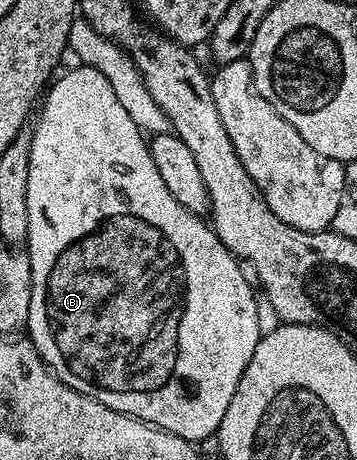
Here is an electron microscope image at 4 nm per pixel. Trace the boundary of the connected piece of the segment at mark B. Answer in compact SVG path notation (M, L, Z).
M83 64L77 65L77 67L77 70L66 71L60 79L57 77L55 81L47 87L46 93L42 98L42 104L44 100L44 111L41 112L40 119L37 120L36 126L33 125L31 127L30 170L26 176L26 209L30 211L30 228L28 229L28 236L26 239L26 253L29 258L30 272L32 273L32 291L30 292L26 334L32 343L32 347L40 354L40 359L44 361L45 366L47 366L56 377L61 378L61 380L70 388L74 388L78 392L82 392L86 396L90 396L94 400L106 404L106 408L114 408L114 412L122 412L131 418L149 422L151 426L157 426L166 432L174 432L174 436L182 436L188 442L199 444L203 442L205 438L213 437L216 431L220 429L222 416L226 416L226 408L230 408L230 400L234 396L234 388L238 388L238 380L242 380L242 372L246 372L246 364L250 364L250 356L254 356L254 348L261 340L257 323L257 295L255 293L252 294L252 286L248 283L249 275L246 273L245 267L241 265L235 254L229 252L228 249L220 243L218 236L211 225L209 225L201 215L190 212L186 208L182 208L182 204L178 204L178 200L174 200L174 196L170 196L170 192L166 188L166 183L162 180L162 175L159 174L158 167L154 165L154 160L150 156L145 135L134 124L134 120L130 120L130 116L126 116L126 108L122 108L121 102L118 101L117 94L114 93L114 88L110 88L106 76L102 76L102 72L98 72L94 68L90 68Z

